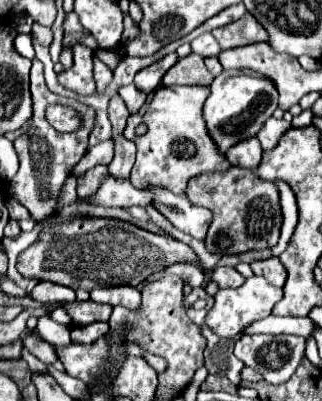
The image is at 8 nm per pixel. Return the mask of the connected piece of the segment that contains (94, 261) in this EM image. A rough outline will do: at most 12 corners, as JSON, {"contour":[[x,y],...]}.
{"contour":[[115,218],[43,228],[25,278],[139,286],[193,250]]}

